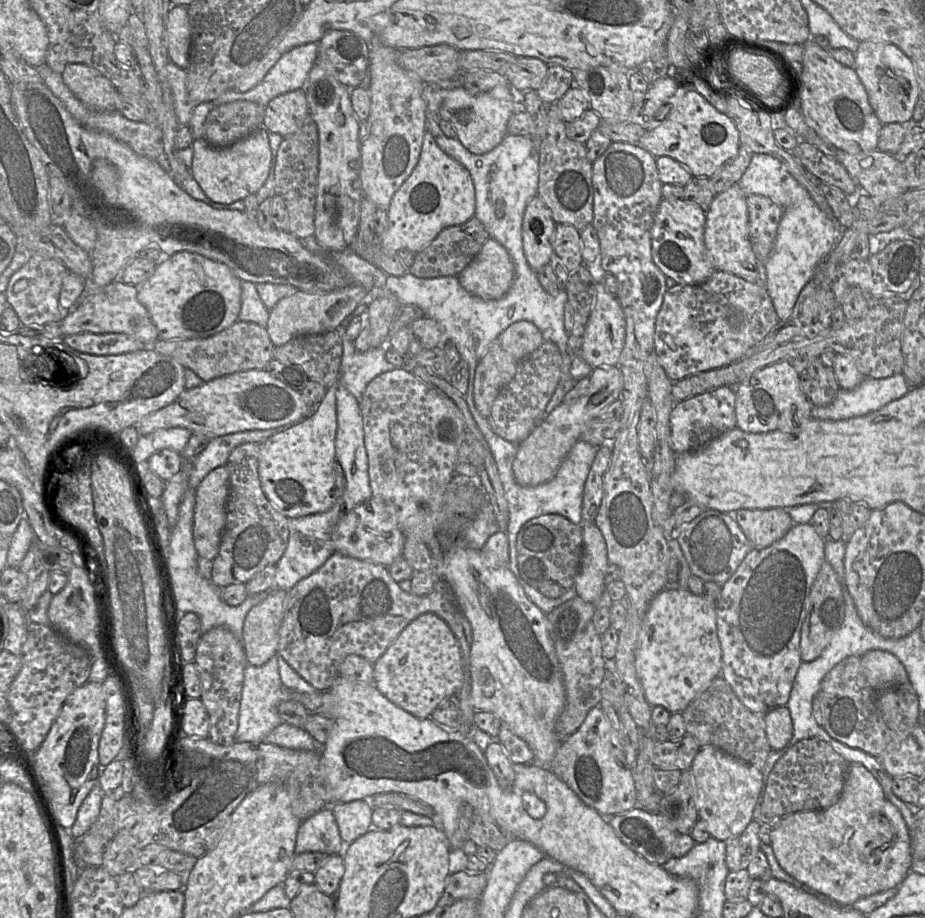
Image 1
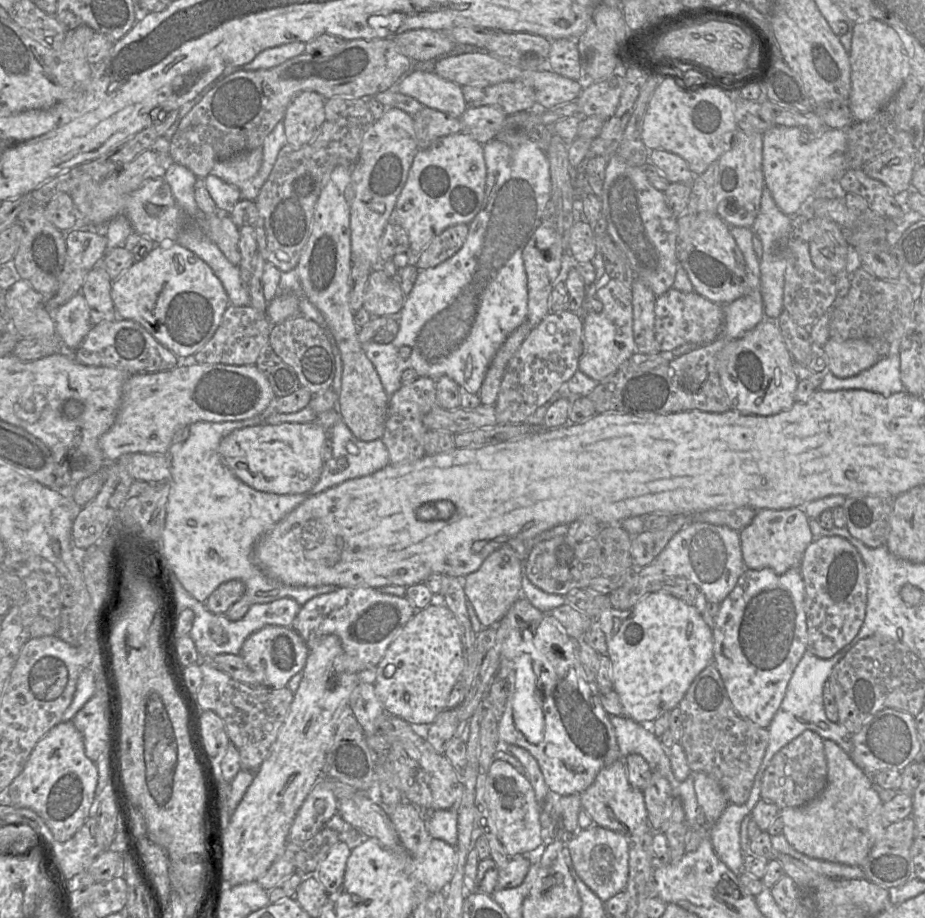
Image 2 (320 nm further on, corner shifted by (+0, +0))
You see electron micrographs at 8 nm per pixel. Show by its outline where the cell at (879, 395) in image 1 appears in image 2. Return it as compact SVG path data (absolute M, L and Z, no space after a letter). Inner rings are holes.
M900 355L881 358L872 367L848 378L838 378L830 371L826 371L819 389L822 391L862 389L886 397L906 391L900 376Z

